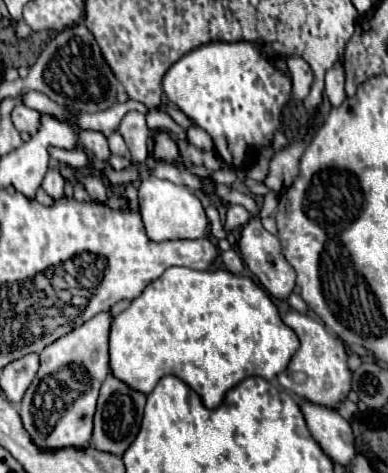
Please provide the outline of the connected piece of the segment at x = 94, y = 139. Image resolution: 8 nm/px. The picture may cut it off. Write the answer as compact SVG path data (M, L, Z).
M75 127L75 131L79 133L81 145L83 145L87 151L91 151L99 163L106 164L107 159L109 159L109 147L107 147L105 135L95 133L95 131L79 131L77 127Z

